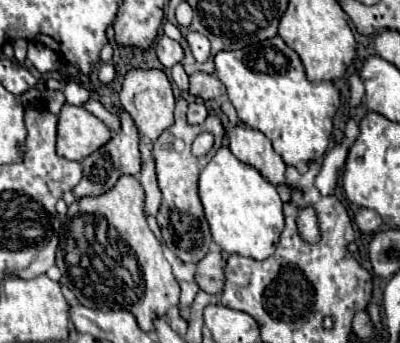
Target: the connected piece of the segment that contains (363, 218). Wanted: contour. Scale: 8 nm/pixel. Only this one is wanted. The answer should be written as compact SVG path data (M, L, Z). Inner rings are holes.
M360 209L356 213L354 221L360 227L360 231L364 231L364 233L374 233L382 227L382 217L378 213L374 213L374 209Z

